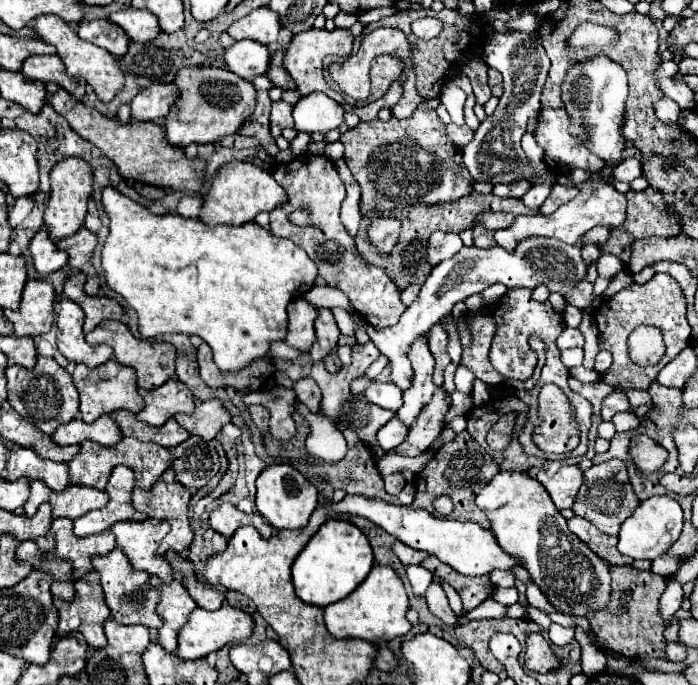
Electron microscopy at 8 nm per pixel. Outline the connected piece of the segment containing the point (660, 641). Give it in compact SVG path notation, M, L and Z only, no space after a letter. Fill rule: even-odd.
M610 566L611 596L610 603L604 610L594 610L588 614L589 623L600 644L604 644L610 650L616 650L618 654L624 654L628 658L666 658L666 640L664 640L664 624L658 616L658 600L666 588L666 578L652 574L652 572L640 572L632 566ZM624 590L630 590L632 596L628 600L628 612L622 616L614 616L616 602L620 600L620 594Z

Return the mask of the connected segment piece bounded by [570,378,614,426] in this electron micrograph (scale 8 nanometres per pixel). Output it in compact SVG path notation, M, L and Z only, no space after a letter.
M570 378L570 388L576 390L576 392L584 396L586 400L590 400L590 404L592 404L592 408L594 408L594 412L596 412L596 416L594 416L594 424L598 426L598 424L602 422L602 418L600 418L600 406L602 406L602 400L614 390L614 386L608 386L608 384L602 382L602 380L592 382L592 384L584 384L584 382L578 382L576 378Z

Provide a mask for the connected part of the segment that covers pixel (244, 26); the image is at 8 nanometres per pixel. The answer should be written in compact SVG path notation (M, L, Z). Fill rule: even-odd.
M256 8L248 16L240 18L228 28L234 40L256 40L260 44L272 44L278 40L280 16L270 8Z

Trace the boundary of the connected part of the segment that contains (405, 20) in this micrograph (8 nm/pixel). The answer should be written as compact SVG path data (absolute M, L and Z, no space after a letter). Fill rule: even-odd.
M406 10L406 12L396 12L394 16L390 16L390 18L382 18L382 20L378 20L378 22L374 22L374 24L370 24L370 26L366 26L364 28L364 32L370 32L370 30L374 30L374 28L378 28L378 26L392 26L392 28L400 28L406 36L408 36L408 42L414 46L416 44L416 36L412 34L412 30L410 30L410 24L416 20L416 10Z

